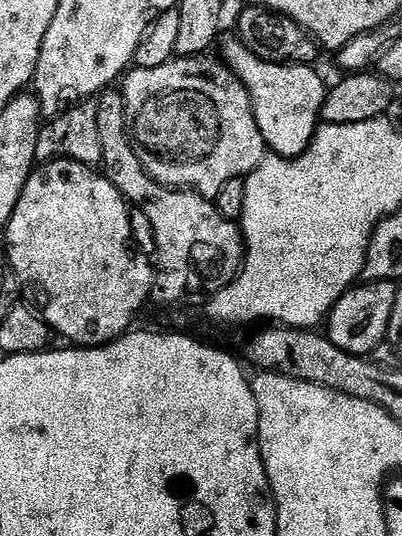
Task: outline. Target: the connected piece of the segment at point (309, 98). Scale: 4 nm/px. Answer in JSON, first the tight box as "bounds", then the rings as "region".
{"bounds":[221,40,327,157],"region":[[[240,40],[224,41],[221,42],[221,60],[250,92],[252,111],[256,115],[260,135],[264,135],[266,140],[267,150],[280,157],[300,156],[312,143],[319,127],[327,82],[322,82],[314,65],[277,65],[252,55]]]}

